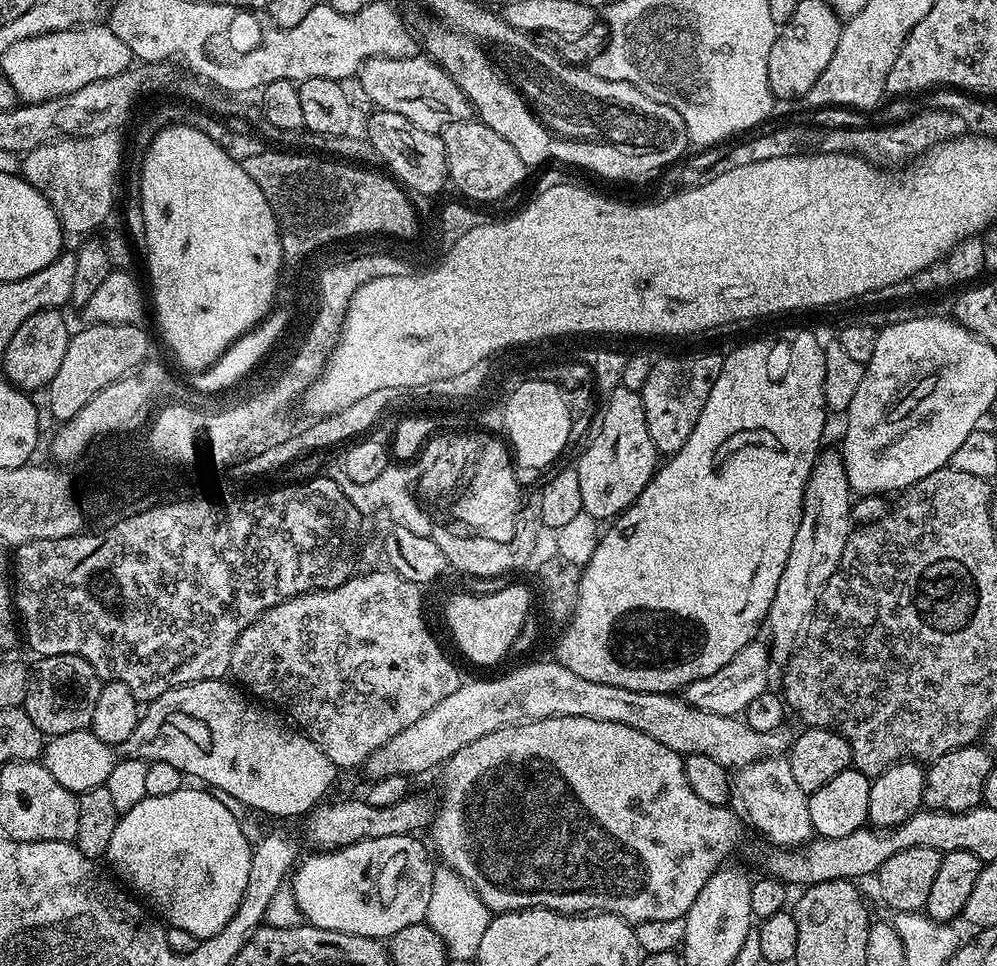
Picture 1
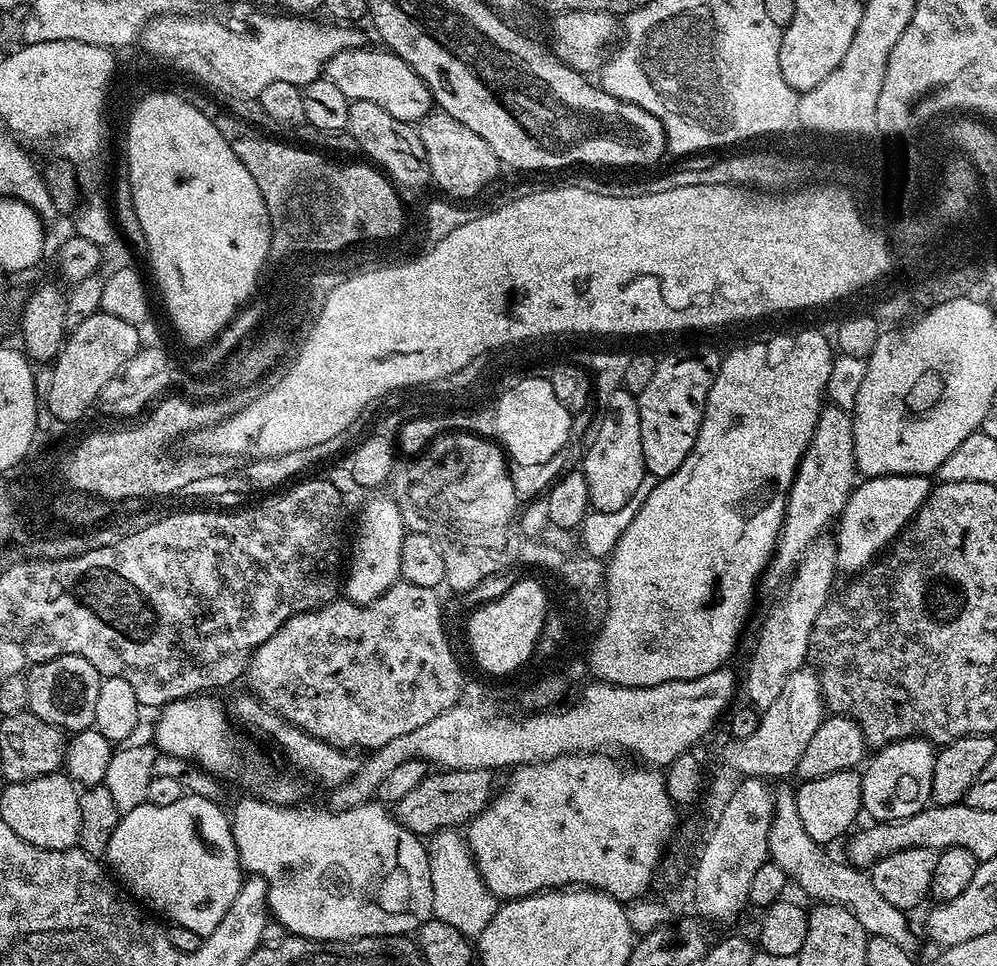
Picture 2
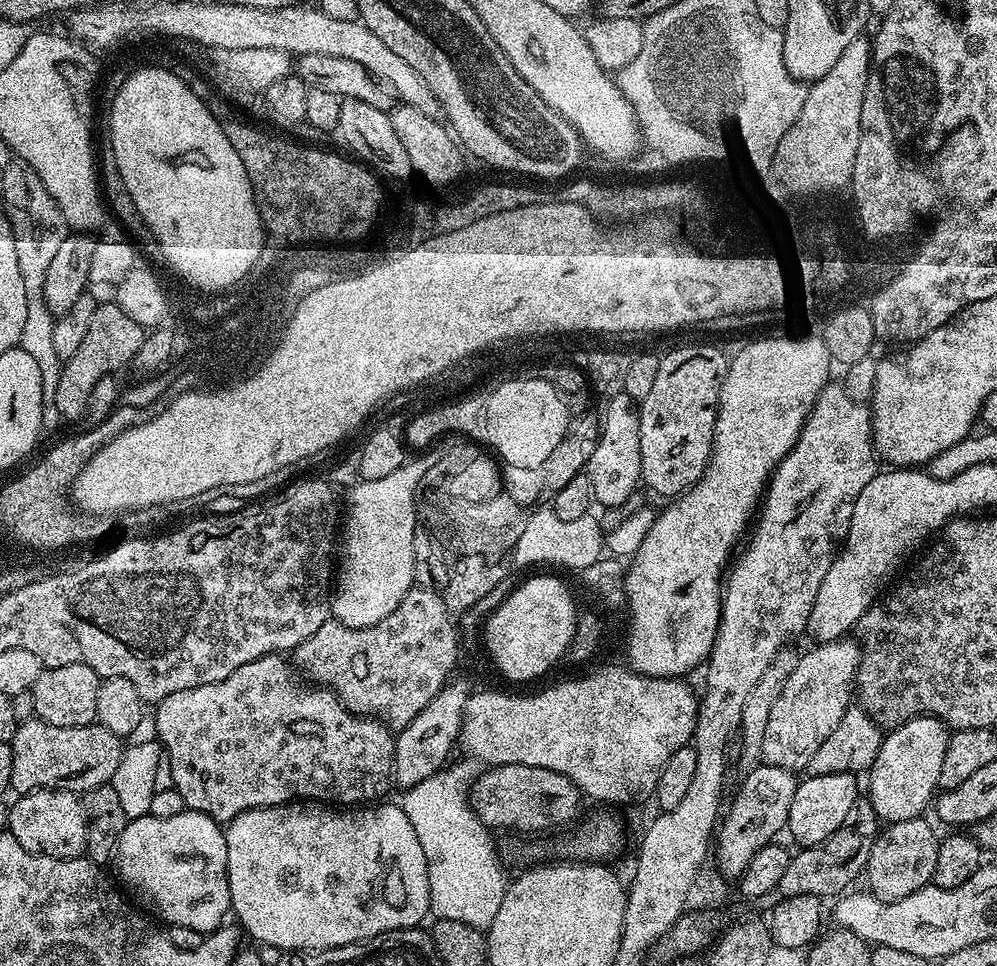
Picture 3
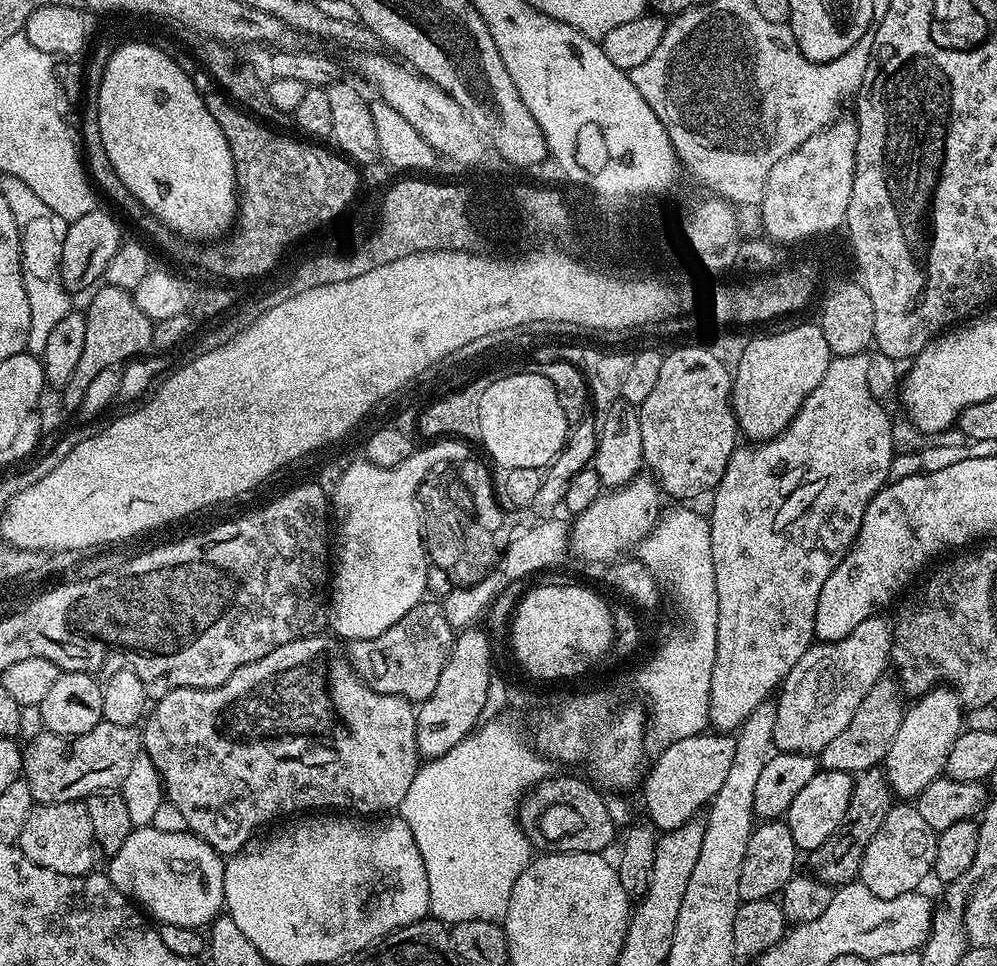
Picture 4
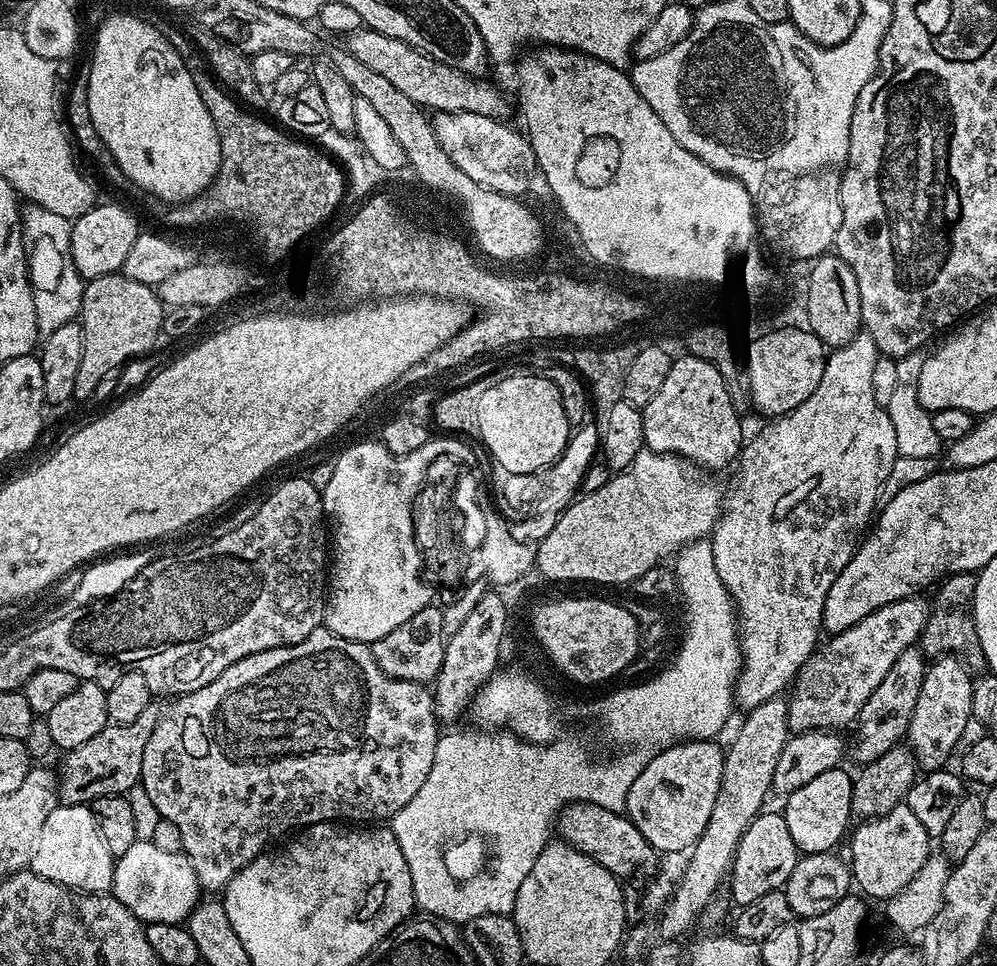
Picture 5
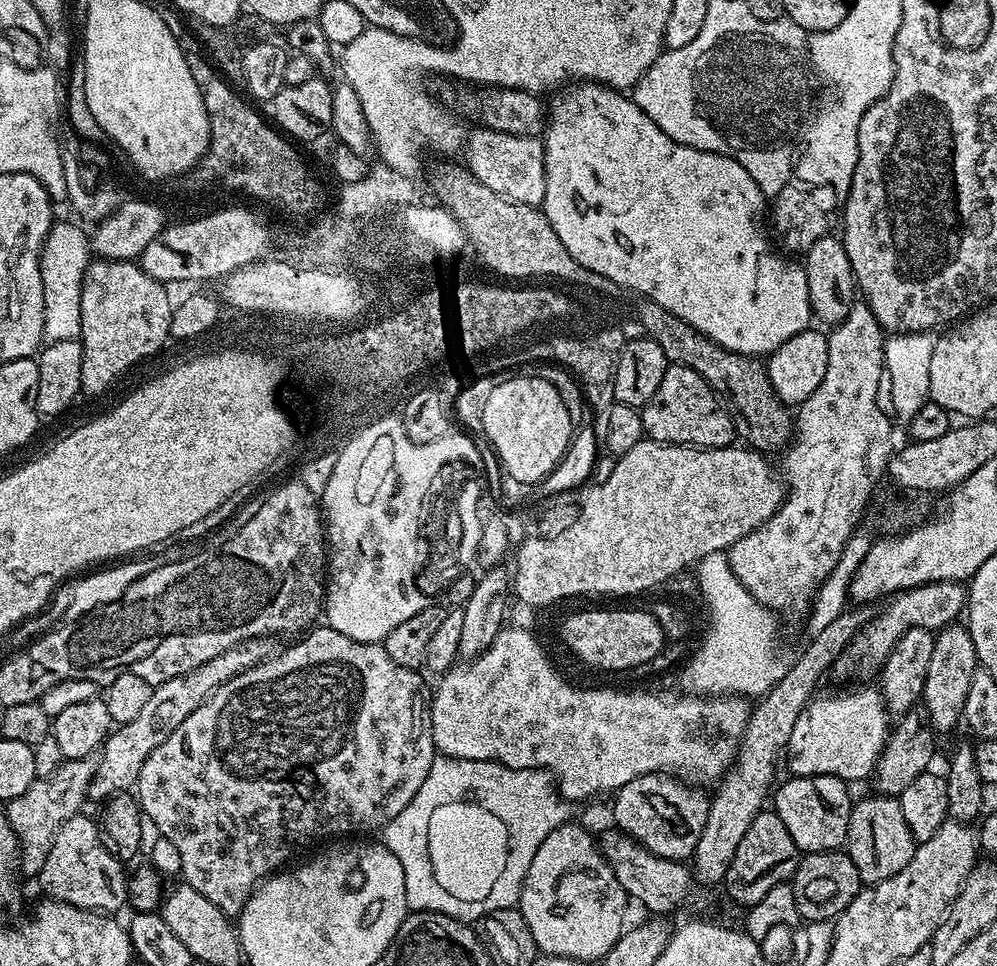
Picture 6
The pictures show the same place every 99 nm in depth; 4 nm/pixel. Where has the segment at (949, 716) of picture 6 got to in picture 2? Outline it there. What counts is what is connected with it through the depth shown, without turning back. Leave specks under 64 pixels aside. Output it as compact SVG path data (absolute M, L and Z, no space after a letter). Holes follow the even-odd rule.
M919 736L895 740L893 744L879 749L875 753L876 757L873 760L871 757L867 761L860 777L863 811L869 812L873 821L887 822L910 818L929 807L932 799L936 754L937 749L932 741L921 740Z

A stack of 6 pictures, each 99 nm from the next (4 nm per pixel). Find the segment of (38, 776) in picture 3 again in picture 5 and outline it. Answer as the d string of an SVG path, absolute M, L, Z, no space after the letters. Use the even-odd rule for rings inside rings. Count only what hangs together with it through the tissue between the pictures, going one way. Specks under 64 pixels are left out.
M149 706L134 718L134 722L125 724L109 723L90 742L63 753L64 761L58 767L58 796L65 804L87 804L103 796L123 796L135 784L140 783L142 770L142 750L154 734L154 726L162 715L161 709Z

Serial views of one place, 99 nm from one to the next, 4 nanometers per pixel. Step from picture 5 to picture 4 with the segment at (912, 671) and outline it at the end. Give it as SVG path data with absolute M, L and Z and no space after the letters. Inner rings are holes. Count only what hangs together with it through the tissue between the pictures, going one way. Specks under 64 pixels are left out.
M882 678L872 687L870 694L862 698L862 706L854 710L854 718L846 725L846 730L830 742L818 754L818 764L825 772L850 772L859 774L877 767L890 750L890 742L894 742L894 734L898 734L898 726L902 726L902 718L906 711L906 700L902 689L895 679Z

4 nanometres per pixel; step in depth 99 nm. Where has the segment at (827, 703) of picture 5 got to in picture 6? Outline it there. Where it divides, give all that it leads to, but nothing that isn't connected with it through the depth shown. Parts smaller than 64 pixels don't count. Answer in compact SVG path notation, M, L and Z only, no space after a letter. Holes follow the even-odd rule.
M943 580L942 582L930 582L917 588L909 588L908 591L899 593L886 608L879 609L870 621L848 645L846 660L857 664L862 671L868 672L879 669L888 661L888 656L896 649L898 638L906 634L911 628L930 628L939 630L948 624L957 623L961 619L968 602L967 587L958 580Z

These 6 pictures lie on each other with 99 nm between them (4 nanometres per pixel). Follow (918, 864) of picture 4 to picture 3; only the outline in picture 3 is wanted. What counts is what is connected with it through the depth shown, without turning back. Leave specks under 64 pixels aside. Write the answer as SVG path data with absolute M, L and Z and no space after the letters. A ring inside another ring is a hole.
M917 818L906 822L894 822L888 824L877 835L868 859L866 888L874 898L878 898L884 904L910 898L910 894L932 883L934 865L938 862L940 840L926 821L927 819Z

